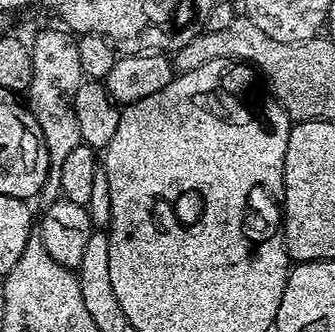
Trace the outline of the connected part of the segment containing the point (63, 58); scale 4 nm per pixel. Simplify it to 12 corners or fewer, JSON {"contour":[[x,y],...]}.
{"contour":[[41,30],[31,42],[27,105],[49,175],[42,207],[61,198],[59,168],[83,145],[73,107],[83,81],[77,38]]}

